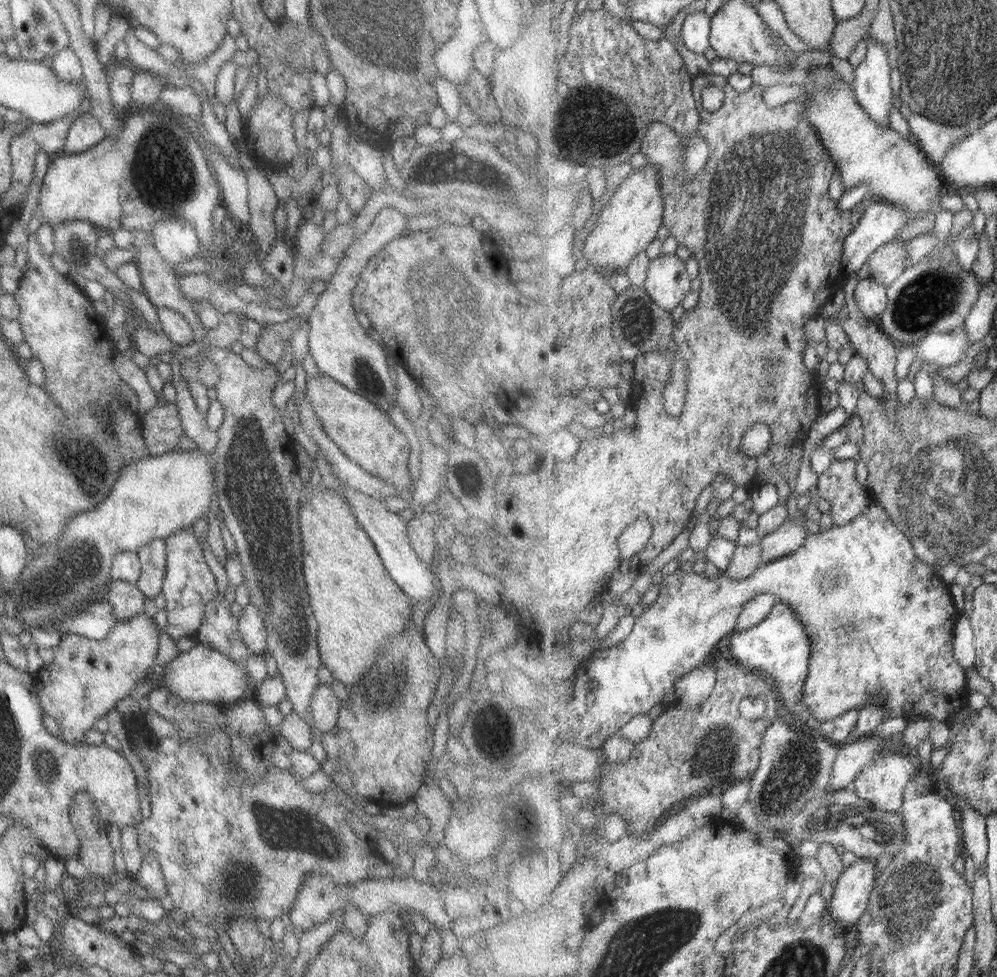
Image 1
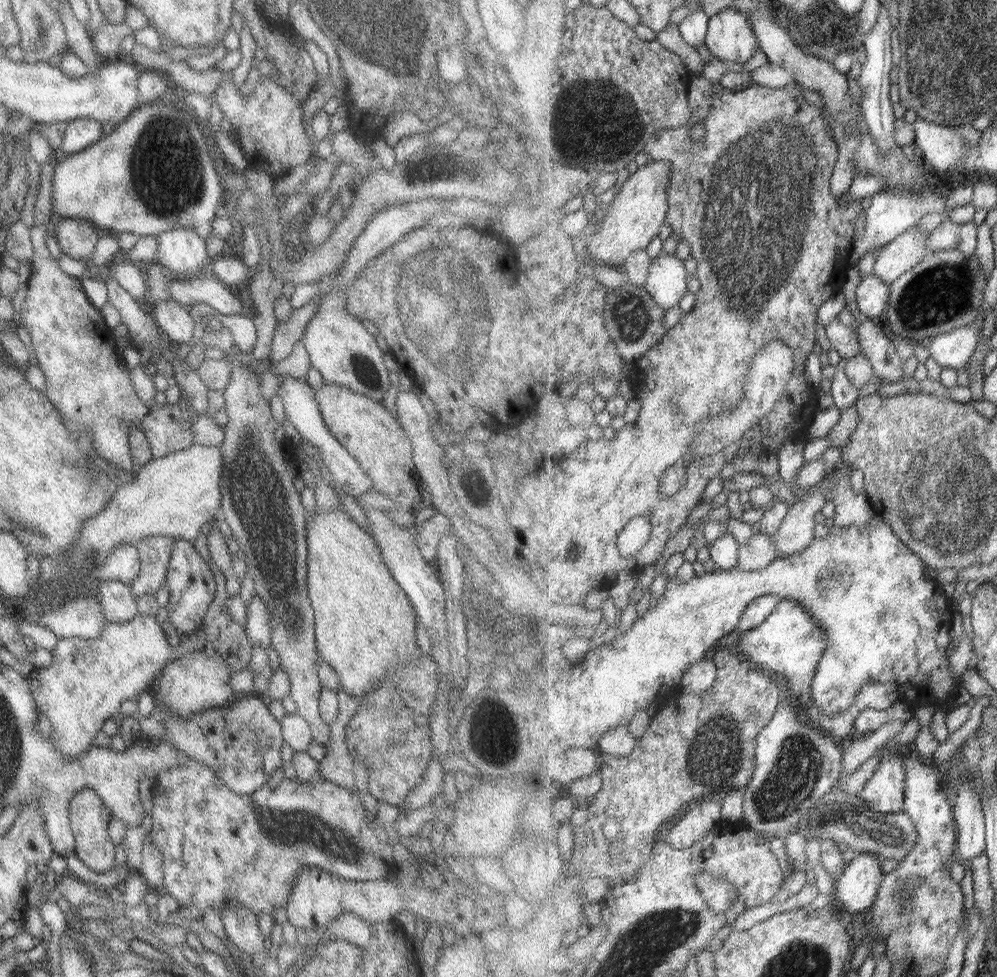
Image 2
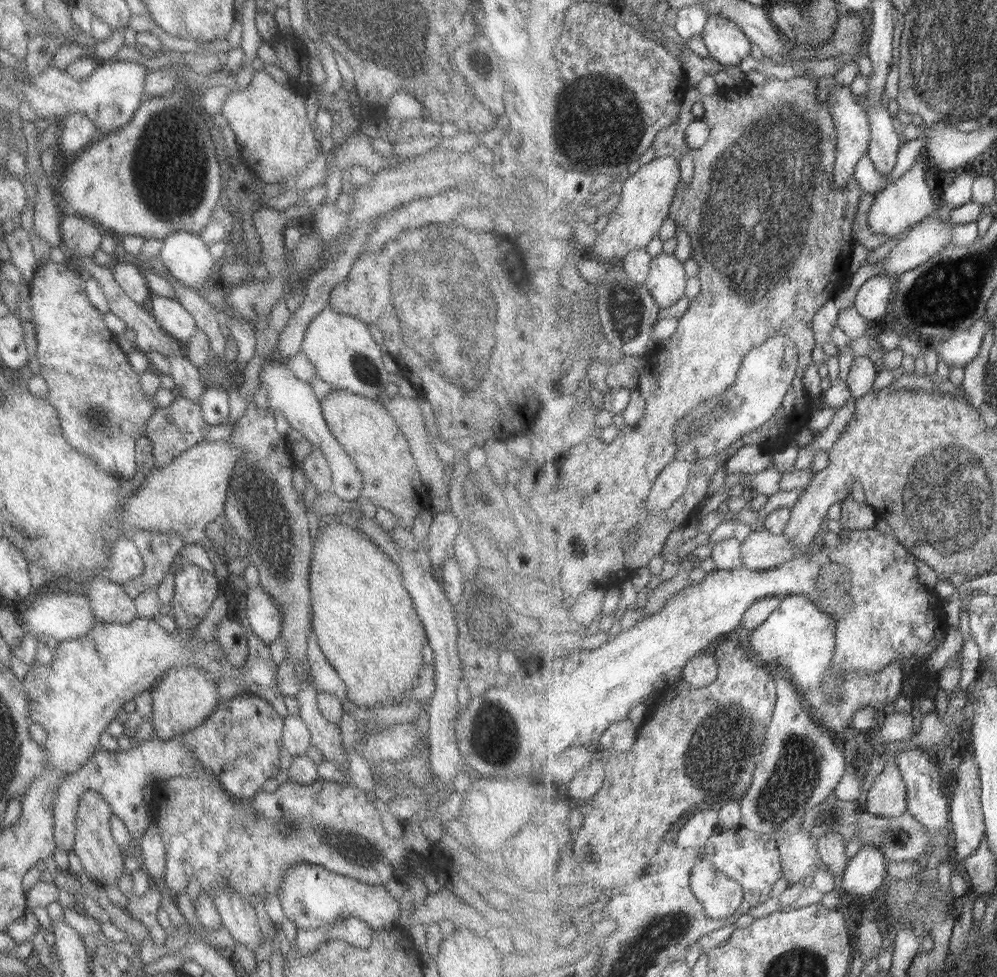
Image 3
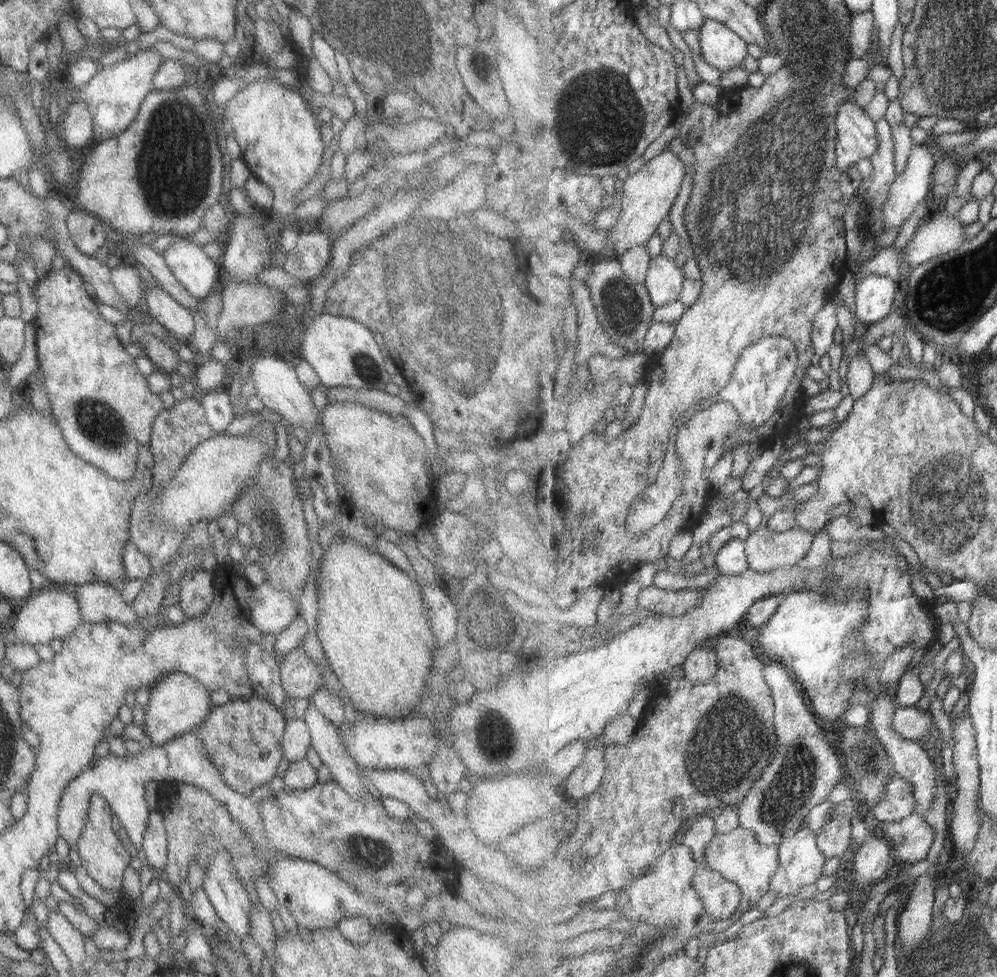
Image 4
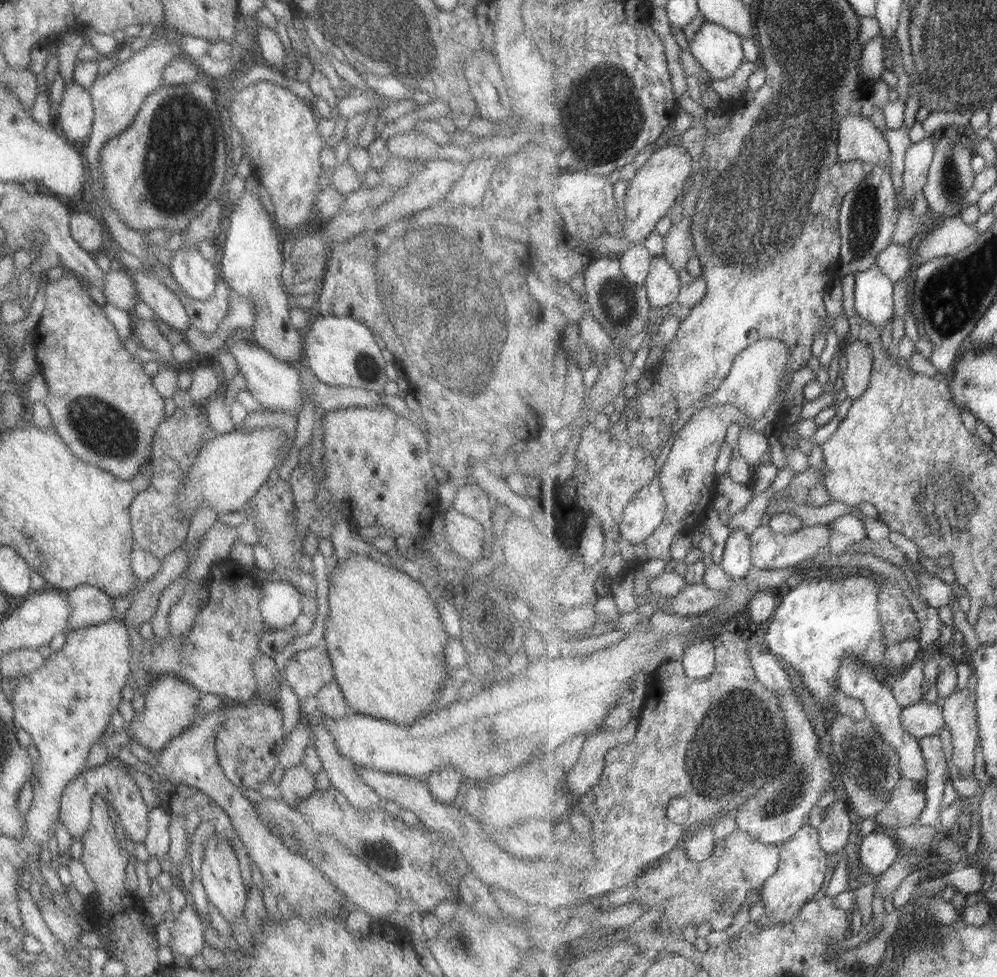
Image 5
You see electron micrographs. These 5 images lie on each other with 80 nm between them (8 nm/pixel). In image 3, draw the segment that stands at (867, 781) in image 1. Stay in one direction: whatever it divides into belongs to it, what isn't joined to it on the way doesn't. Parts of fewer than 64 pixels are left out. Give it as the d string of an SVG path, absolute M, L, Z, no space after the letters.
M894 763L893 765L880 766L874 785L867 791L866 811L870 814L885 818L895 818L908 813L908 784L905 782L902 772Z

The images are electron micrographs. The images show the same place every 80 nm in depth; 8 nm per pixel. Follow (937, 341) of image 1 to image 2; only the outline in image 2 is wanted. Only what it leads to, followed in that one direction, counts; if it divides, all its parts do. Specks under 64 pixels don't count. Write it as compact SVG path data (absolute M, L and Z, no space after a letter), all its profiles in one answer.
M968 325L948 334L933 337L924 344L929 357L940 367L959 370L965 369L973 359L973 353L977 351L981 340L979 328Z

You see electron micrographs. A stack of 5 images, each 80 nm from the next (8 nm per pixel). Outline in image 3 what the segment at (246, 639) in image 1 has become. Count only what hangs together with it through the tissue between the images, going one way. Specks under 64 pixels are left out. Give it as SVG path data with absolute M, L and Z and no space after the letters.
M259 585L245 593L244 610L250 630L266 645L273 642L281 628L278 608L273 599Z

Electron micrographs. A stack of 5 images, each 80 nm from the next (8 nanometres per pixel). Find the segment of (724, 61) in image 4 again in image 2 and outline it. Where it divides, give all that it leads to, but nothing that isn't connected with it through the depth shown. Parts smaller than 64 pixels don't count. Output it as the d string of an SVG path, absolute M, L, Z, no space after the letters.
M735 7L720 10L710 17L705 45L720 60L745 63L760 48L746 13Z

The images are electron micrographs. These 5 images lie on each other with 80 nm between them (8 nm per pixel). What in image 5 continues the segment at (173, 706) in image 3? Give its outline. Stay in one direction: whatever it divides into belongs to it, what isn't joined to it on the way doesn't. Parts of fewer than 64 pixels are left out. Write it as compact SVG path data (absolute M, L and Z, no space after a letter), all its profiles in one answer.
M174 674L151 679L144 694L143 710L127 724L130 742L154 754L163 750L174 736L189 728L187 724L194 715L199 695L192 684Z

